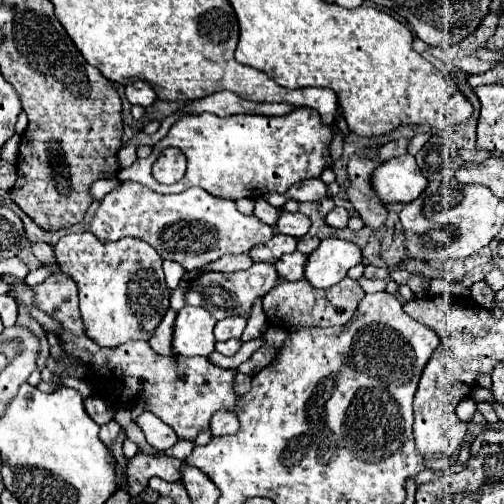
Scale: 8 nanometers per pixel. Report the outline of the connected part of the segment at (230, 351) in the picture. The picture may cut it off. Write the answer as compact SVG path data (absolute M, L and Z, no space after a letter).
M228 339L228 341L218 341L216 343L216 351L222 355L234 355L240 349L242 341L240 339Z

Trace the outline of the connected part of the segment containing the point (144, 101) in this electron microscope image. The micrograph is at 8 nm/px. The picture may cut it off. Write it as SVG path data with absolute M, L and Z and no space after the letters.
M134 81L126 85L126 99L132 105L142 105L148 107L150 103L156 101L156 93L152 89L152 85L148 85L146 81Z

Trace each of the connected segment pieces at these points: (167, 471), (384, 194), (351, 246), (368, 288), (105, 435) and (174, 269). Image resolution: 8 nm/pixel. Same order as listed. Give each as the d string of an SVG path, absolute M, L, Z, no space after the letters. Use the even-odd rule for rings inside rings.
M138 451L136 457L130 459L128 463L128 493L130 497L138 497L150 477L160 477L164 481L178 481L181 479L180 467L182 461L165 455L154 456Z
M406 153L384 161L380 169L372 173L372 185L376 185L376 193L384 205L396 201L410 203L428 187L428 179L420 173L414 155Z
M328 237L308 255L306 279L316 289L326 289L340 283L358 263L362 263L362 249L354 241Z
M360 277L358 279L362 289L366 293L376 293L376 291L384 291L386 289L386 281L380 281L380 279L366 279L366 277Z
M110 421L108 425L102 425L102 427L100 427L100 439L102 439L102 443L108 447L108 453L110 453L110 461L112 461L112 465L116 465L116 457L112 455L110 445L116 443L118 433L120 433L120 425L118 425L116 421Z
M163 260L162 267L168 289L176 289L176 287L180 285L180 281L182 281L186 269L184 269L180 263L176 263L176 261L172 260Z

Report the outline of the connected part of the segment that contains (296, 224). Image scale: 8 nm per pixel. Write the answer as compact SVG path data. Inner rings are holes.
M280 209L278 211L278 221L276 221L276 229L284 235L292 235L296 239L304 237L310 229L310 219L302 213L290 213Z

